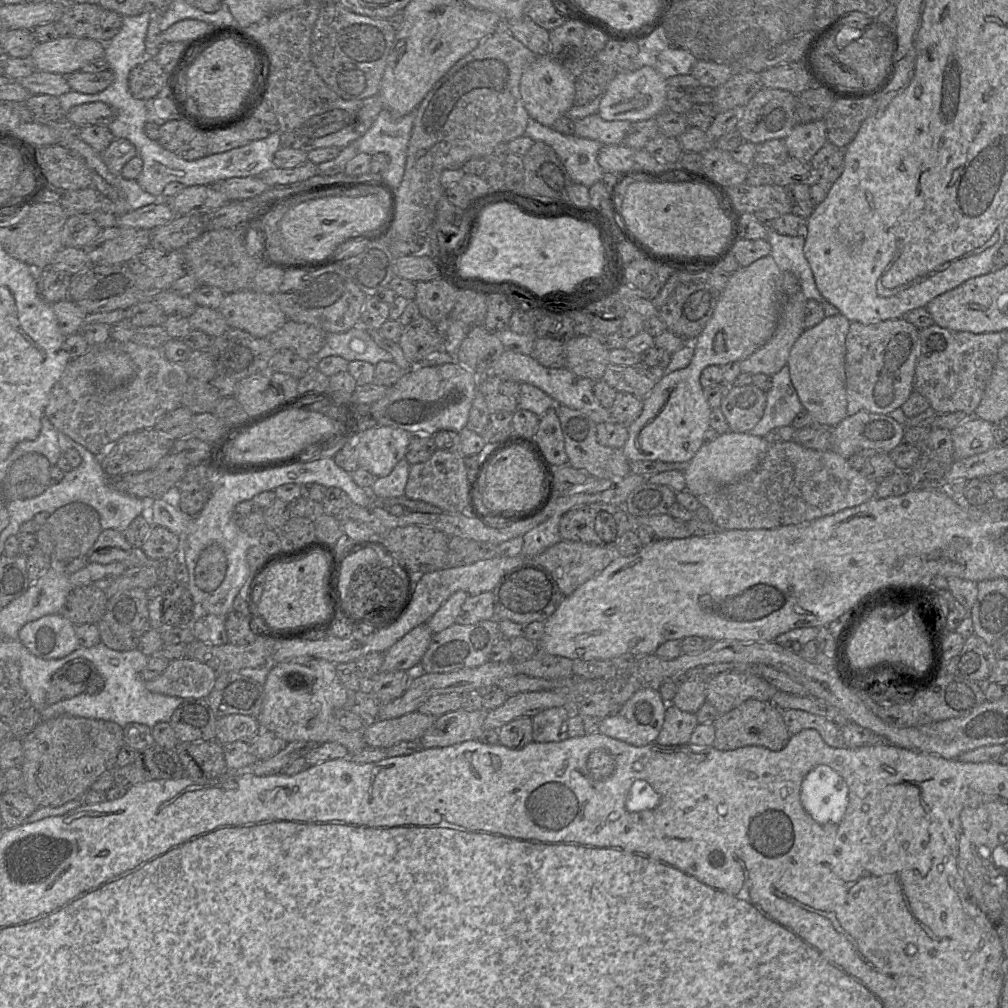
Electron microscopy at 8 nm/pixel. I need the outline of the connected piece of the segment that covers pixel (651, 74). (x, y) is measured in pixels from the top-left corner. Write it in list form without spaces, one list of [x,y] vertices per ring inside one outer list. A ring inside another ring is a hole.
[[[643,66],[633,71],[619,70],[603,93],[597,114],[606,121],[622,120],[631,123],[656,118],[666,109],[668,90],[667,78],[652,66]]]

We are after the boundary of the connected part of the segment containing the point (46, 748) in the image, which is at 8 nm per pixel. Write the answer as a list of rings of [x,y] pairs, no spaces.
[[[72,715],[42,720],[32,732],[22,738],[22,742],[23,790],[33,799],[37,807],[58,807],[83,797],[102,774],[117,767],[118,754],[125,745],[124,728],[117,723]]]

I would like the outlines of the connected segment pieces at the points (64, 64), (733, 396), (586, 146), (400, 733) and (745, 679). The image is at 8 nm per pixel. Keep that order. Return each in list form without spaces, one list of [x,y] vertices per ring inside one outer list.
[[[59,36],[38,42],[30,54],[36,71],[67,76],[80,71],[88,62],[104,57],[105,43],[89,38]]]
[[[753,383],[730,385],[719,406],[729,431],[737,433],[749,433],[762,418],[765,407],[766,392]]]
[[[531,118],[524,136],[551,146],[574,183],[591,187],[604,177],[605,172],[597,161],[598,153],[604,146],[600,142],[559,133]]]
[[[414,711],[398,718],[376,720],[363,729],[367,747],[389,749],[405,741],[419,740],[438,717]]]
[[[720,673],[706,681],[706,701],[721,714],[749,699],[771,701],[778,690],[751,673]]]

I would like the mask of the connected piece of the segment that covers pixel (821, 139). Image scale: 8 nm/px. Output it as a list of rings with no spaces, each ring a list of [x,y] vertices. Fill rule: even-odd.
[[[824,120],[797,123],[784,140],[791,157],[809,164],[827,141],[827,126]]]

